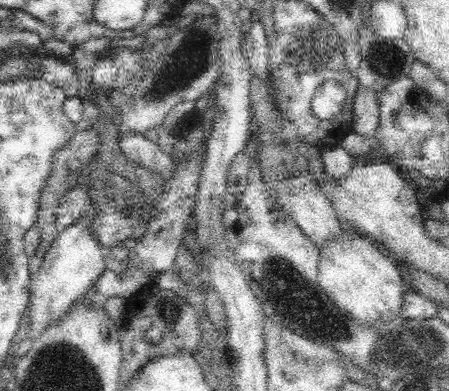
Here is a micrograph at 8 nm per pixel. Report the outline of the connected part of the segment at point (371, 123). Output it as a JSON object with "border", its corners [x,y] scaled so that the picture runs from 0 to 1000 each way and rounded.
{"border":[[[800,215],[786,256],[786,345],[826,348],[842,330],[842,235]]]}

